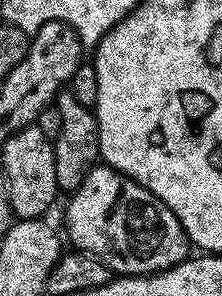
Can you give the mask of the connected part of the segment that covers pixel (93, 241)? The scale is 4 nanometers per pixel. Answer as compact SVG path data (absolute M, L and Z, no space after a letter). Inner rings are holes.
M96 164L89 176L85 176L85 180L68 198L71 198L67 202L67 234L71 237L70 245L76 250L97 256L116 275L157 274L187 261L189 243L177 216L173 216L171 209L157 200L153 192L149 192L132 178L126 178L120 170L113 170L106 164Z

